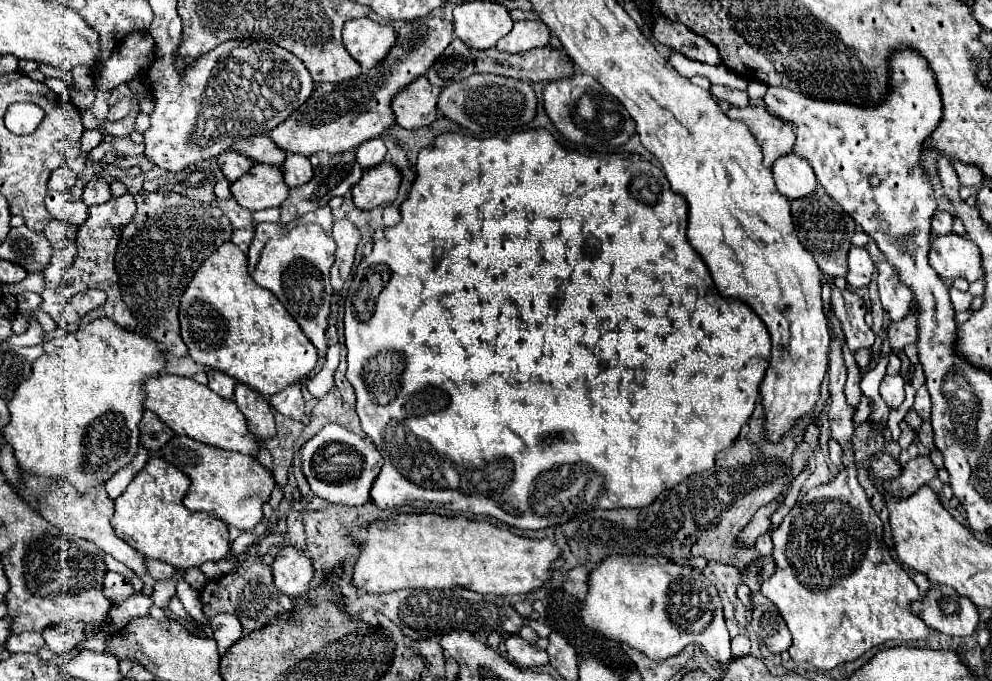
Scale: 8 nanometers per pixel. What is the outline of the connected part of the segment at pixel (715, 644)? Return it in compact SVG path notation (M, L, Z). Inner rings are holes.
M610 555L610 559L602 559L588 575L588 591L578 611L588 629L618 643L628 643L654 661L674 657L686 645L702 647L722 665L732 659L716 587L702 571L694 567L684 569L662 555Z

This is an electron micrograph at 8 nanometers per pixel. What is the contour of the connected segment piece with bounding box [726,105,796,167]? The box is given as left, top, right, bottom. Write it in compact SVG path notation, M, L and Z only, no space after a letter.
M762 105L744 107L744 109L730 107L726 115L730 119L738 119L738 121L746 123L750 133L756 137L756 143L762 147L766 167L772 167L772 163L778 157L792 151L792 145L796 141L794 129L790 127L790 123L776 119L776 115L770 115L770 111L766 111L766 107L762 107Z

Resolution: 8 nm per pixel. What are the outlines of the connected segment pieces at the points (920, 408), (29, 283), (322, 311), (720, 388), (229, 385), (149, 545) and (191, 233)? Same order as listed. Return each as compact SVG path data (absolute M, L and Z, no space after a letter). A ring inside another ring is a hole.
M926 387L918 389L916 401L914 401L914 409L920 413L922 419L928 419L928 417L930 417L930 395L928 395Z
M29 273L25 279L15 284L1 285L1 293L5 295L21 295L26 291L41 294L45 289L45 282L42 273Z
M318 207L318 211L310 211L306 215L298 215L298 219L280 225L280 223L258 223L256 233L248 251L248 271L250 277L264 289L272 291L278 301L286 307L286 311L294 317L294 321L300 325L304 335L310 339L310 343L318 349L318 363L314 371L310 371L310 377L304 381L298 381L286 389L282 389L278 395L270 397L270 405L296 421L306 423L308 415L304 413L304 399L302 389L310 379L314 379L322 367L326 357L326 329L328 329L328 315L330 315L330 301L332 301L332 287L330 287L330 267L334 263L334 251L336 243L332 237L332 209Z
M529 128L524 131L512 133L506 137L489 137L476 139L462 133L442 133L430 147L424 147L418 155L416 163L416 183L410 189L408 199L400 205L400 223L384 229L384 241L376 241L372 245L372 253L360 261L356 267L356 275L350 283L348 295L346 295L346 313L344 313L344 333L346 333L346 347L348 347L348 371L346 377L350 385L356 391L356 413L362 423L362 431L372 439L372 443L378 447L380 455L384 457L384 465L380 475L376 477L370 497L372 503L376 503L380 509L390 509L398 505L408 505L414 501L428 501L438 507L450 509L450 511L462 511L472 515L490 515L510 527L518 529L546 529L554 525L562 525L582 511L590 509L618 509L618 507L648 507L662 491L672 489L674 485L682 483L688 475L706 471L714 465L714 455L718 451L724 451L732 445L732 441L738 437L740 429L748 423L754 403L758 399L758 387L764 379L764 371L768 367L770 359L770 335L758 319L758 315L742 301L732 297L722 297L714 281L710 277L710 271L702 257L690 247L686 239L686 225L688 225L688 205L686 201L672 193L666 175L656 165L644 161L636 153L628 155L608 155L608 153L596 153L592 149L566 149L562 147L550 131L544 128ZM370 291L380 291L376 305L370 313Z
M208 371L208 379L210 379L208 387L210 387L216 395L220 395L220 397L224 397L224 399L232 399L232 391L234 391L234 385L236 385L232 377L228 377L228 375L222 373L222 371Z
M150 457L126 491L114 501L116 513L112 517L112 527L116 535L144 557L160 559L178 569L200 567L206 561L224 559L230 551L226 523L212 515L190 511L182 503L186 487L190 487L190 479L186 479L184 471L178 471L178 467L160 457Z
M138 191L138 193L134 193L134 201L136 201L136 215L122 229L120 245L116 249L116 271L118 271L120 283L122 283L122 299L130 307L134 319L138 321L138 329L146 337L150 335L150 339L154 339L170 355L184 357L188 353L188 349L180 337L180 323L178 323L180 297L186 291L186 285L190 283L190 279L192 279L194 271L200 267L200 263L212 251L216 251L222 243L230 241L232 225L216 205L194 201L194 199L188 199L178 193Z

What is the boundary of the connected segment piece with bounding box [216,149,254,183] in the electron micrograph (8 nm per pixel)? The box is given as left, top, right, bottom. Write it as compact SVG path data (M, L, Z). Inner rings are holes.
M230 149L224 151L222 155L218 155L216 159L230 183L236 181L238 177L242 177L254 165L254 163L250 163L250 159L246 159L244 155L238 155L238 151L230 151Z

